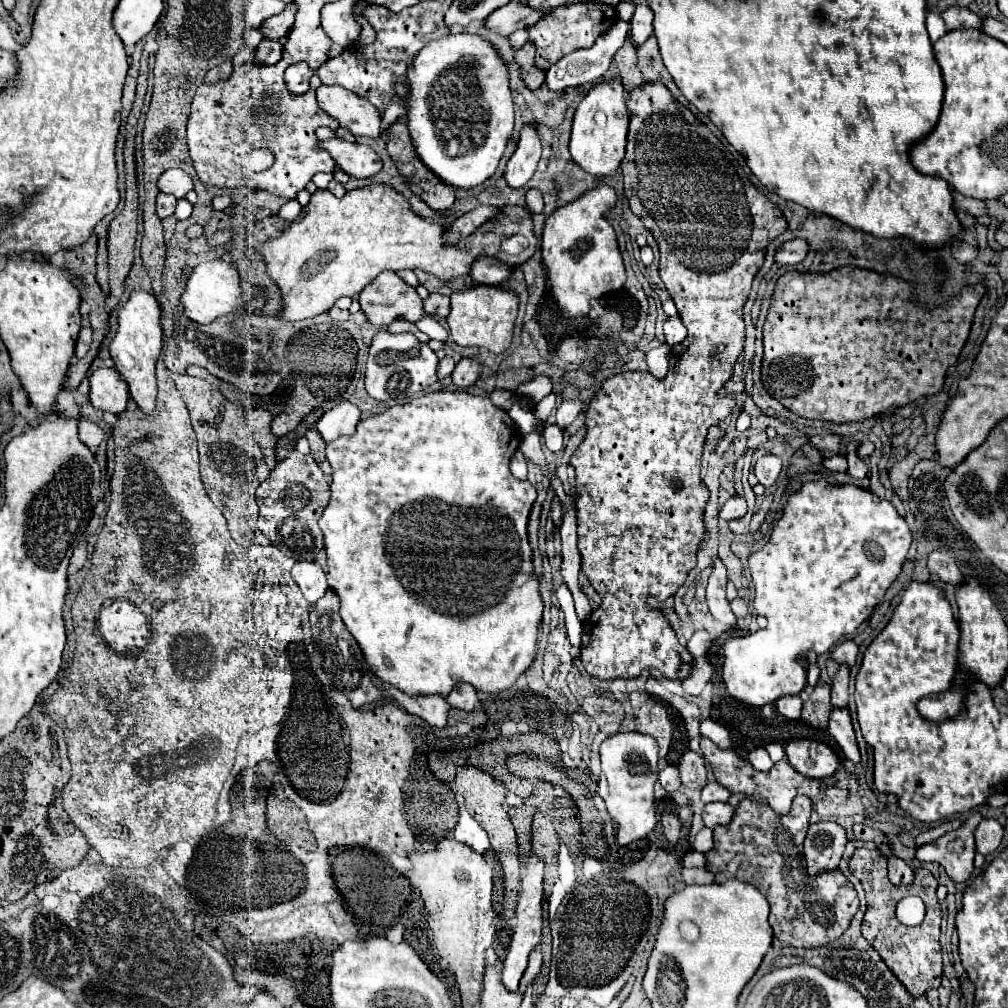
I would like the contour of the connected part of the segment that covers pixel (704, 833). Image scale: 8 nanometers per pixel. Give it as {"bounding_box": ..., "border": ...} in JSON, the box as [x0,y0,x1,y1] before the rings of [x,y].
{"bounding_box":[694,828,714,852],"border":[[[702,828],[696,838],[694,838],[694,850],[698,852],[708,852],[714,848],[714,838],[712,838],[712,830],[710,828]]]}

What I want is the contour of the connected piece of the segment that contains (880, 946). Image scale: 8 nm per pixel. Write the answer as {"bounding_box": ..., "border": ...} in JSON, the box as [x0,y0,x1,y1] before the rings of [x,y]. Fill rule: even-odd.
{"bounding_box":[850,848,942,996],"border":[[[858,848],[854,856],[850,858],[850,872],[862,882],[866,890],[866,914],[862,922],[862,936],[874,946],[874,950],[880,952],[882,960],[888,964],[890,970],[898,976],[898,980],[908,988],[912,996],[922,996],[930,988],[938,988],[942,980],[942,956],[940,956],[940,904],[936,900],[936,878],[924,870],[914,870],[914,882],[910,886],[894,886],[888,880],[888,860],[882,854],[872,854],[868,848]],[[906,896],[920,896],[926,904],[926,916],[924,922],[918,926],[904,926],[896,918],[896,904],[898,900]]]}

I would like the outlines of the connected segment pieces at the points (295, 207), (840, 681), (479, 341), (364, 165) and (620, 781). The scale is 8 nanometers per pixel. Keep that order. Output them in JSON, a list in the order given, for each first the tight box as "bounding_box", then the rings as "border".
[{"bounding_box":[278,200,302,222],"border":[[[290,200],[290,202],[286,202],[286,204],[280,208],[278,218],[282,218],[282,220],[290,222],[290,220],[298,218],[298,214],[300,214],[300,212],[302,212],[302,206],[300,206],[296,200]]]},{"bounding_box":[832,666,850,706],"border":[[[840,666],[838,674],[832,680],[832,706],[848,706],[848,680],[850,680],[850,670],[846,666]]]},{"bounding_box":[446,286,518,354],"border":[[[470,286],[466,290],[452,292],[452,310],[446,318],[450,336],[458,346],[478,346],[494,354],[504,352],[512,344],[514,324],[518,316],[518,296],[512,290],[500,286]]]},{"bounding_box":[322,138,382,178],"border":[[[332,138],[332,140],[322,142],[322,146],[332,154],[336,164],[350,176],[370,178],[382,170],[382,160],[366,144]]]},{"bounding_box":[598,732,658,846],"border":[[[618,732],[608,736],[600,746],[602,774],[598,782],[598,794],[604,798],[608,814],[618,822],[616,840],[620,846],[628,846],[640,838],[646,838],[656,826],[654,794],[636,794],[636,782],[656,782],[658,778],[658,744],[648,734]]]}]

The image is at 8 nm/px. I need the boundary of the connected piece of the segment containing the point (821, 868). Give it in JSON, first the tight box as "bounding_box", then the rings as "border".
{"bounding_box":[804,822,846,874],"border":[[[838,822],[810,824],[804,840],[808,874],[820,874],[838,868],[840,858],[846,850],[846,842],[846,830]]]}

